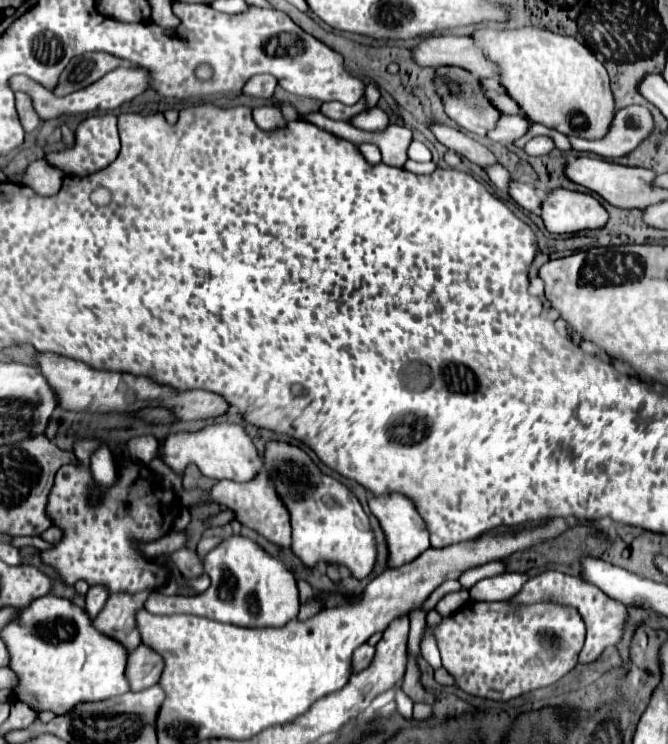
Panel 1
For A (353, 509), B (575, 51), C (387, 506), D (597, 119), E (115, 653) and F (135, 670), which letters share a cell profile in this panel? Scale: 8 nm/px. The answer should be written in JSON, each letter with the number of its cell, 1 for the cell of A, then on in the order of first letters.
{"A":1,"B":2,"C":3,"D":2,"E":4,"F":5}

